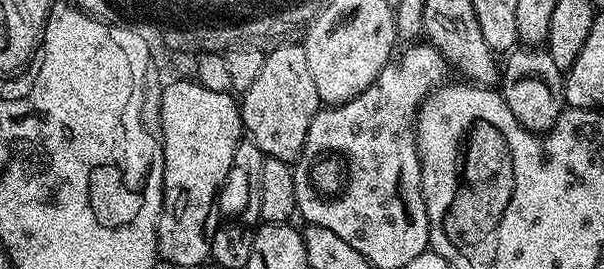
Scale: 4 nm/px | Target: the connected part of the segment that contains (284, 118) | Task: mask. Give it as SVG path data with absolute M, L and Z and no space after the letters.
M291 40L267 51L258 80L254 80L254 84L250 84L250 88L243 91L239 104L245 135L260 149L261 154L265 158L277 158L289 164L295 163L300 153L304 151L310 120L314 120L314 116L322 109L318 88L314 88L314 79L310 77L310 64L306 60L303 45Z

